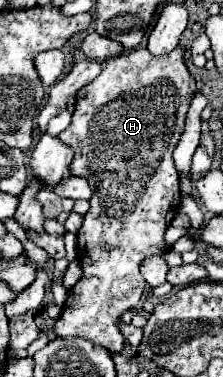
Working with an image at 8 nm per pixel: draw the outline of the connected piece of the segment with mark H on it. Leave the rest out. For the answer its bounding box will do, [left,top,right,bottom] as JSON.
[54,42,196,354]

